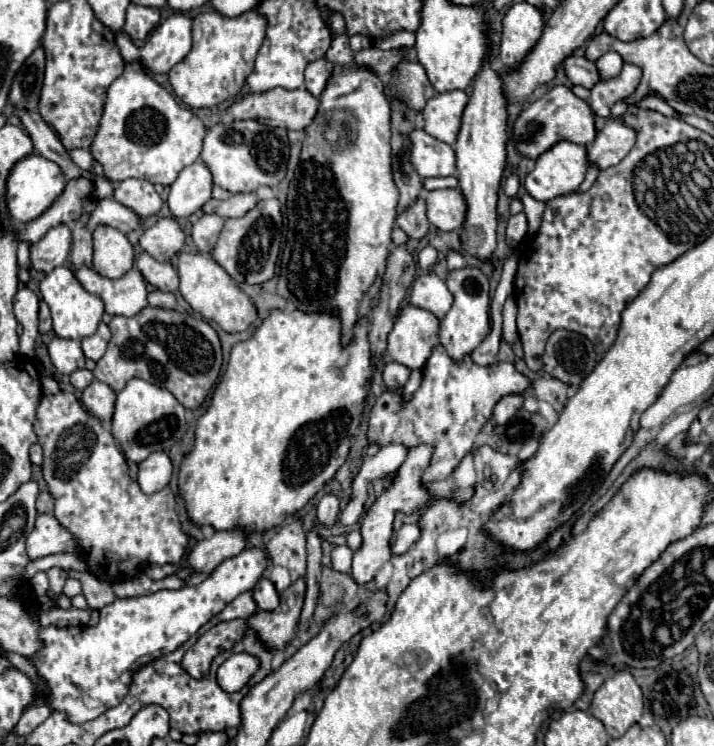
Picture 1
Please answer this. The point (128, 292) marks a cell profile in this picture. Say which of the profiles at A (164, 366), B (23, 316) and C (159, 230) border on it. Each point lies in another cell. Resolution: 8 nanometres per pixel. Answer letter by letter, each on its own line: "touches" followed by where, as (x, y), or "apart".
A: touches (131, 315)
B: apart
C: apart

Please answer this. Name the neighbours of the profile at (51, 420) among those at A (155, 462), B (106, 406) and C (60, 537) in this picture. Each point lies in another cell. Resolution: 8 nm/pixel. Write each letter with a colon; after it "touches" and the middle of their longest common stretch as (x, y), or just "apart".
A: touches (140, 486)
B: touches (90, 412)
C: touches (66, 531)

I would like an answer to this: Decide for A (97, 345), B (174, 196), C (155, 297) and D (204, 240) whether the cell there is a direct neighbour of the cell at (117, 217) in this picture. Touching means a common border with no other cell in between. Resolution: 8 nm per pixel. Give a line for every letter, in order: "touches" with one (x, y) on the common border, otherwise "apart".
A: apart
B: apart
C: apart
D: apart

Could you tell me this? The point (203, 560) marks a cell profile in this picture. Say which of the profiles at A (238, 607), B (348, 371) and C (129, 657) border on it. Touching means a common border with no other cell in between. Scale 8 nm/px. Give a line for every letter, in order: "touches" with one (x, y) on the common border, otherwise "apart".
A: apart
B: touches (232, 529)
C: touches (227, 559)

